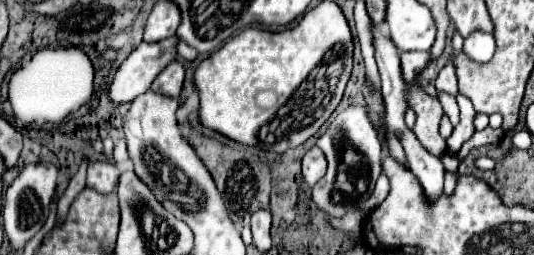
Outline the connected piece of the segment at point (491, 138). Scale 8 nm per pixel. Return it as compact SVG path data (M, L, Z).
M487 127L487 129L483 129L483 131L477 131L467 143L463 143L463 147L459 149L459 157L463 159L463 157L465 157L471 149L475 149L475 147L499 143L501 137L503 137L503 131L501 131L501 129L491 129L491 127Z

